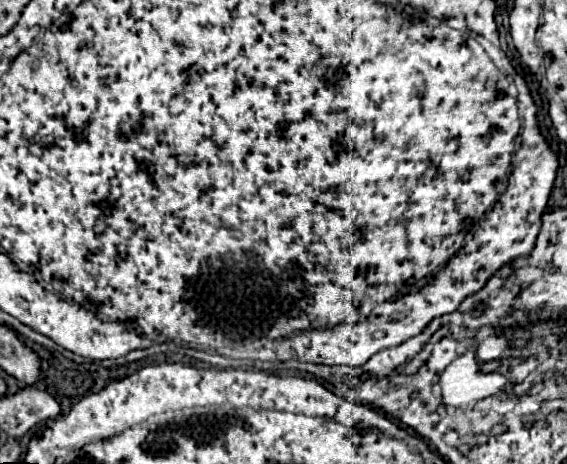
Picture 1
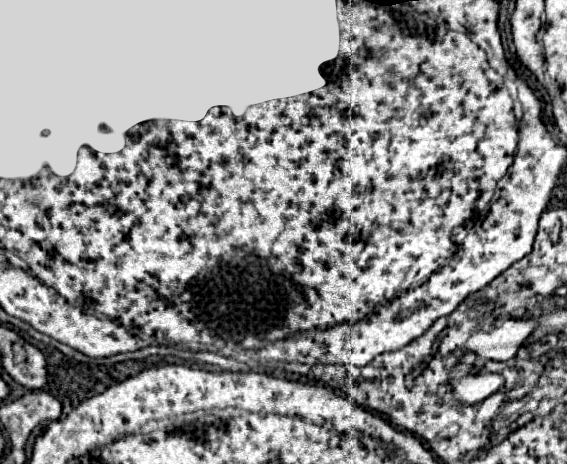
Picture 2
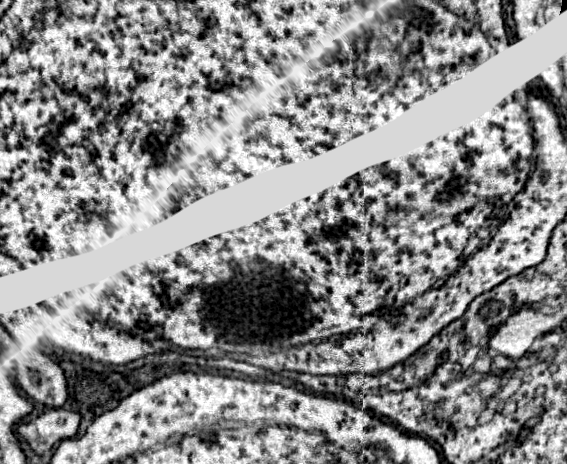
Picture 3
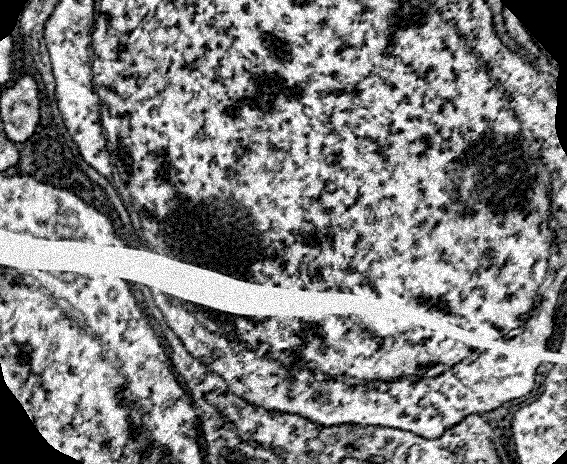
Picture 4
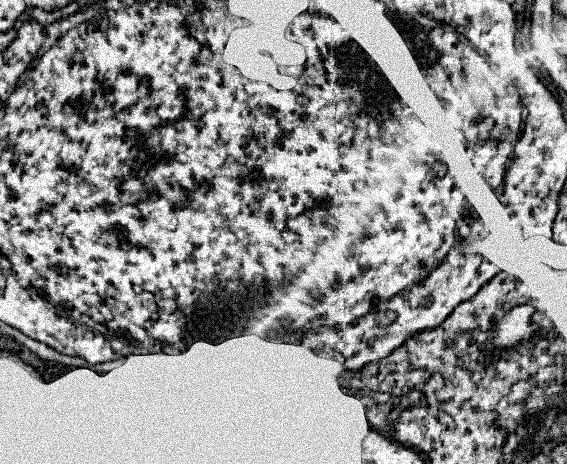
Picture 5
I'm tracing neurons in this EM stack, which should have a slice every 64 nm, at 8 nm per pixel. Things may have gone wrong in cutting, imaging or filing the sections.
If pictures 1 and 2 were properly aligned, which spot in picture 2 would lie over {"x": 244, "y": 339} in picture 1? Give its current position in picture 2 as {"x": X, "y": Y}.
{"x": 244, "y": 339}

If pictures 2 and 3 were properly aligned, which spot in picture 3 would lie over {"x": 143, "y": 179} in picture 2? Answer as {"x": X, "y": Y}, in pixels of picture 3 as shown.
{"x": 129, "y": 169}

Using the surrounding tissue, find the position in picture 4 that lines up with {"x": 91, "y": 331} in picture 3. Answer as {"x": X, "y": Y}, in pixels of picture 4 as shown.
{"x": 86, "y": 118}

